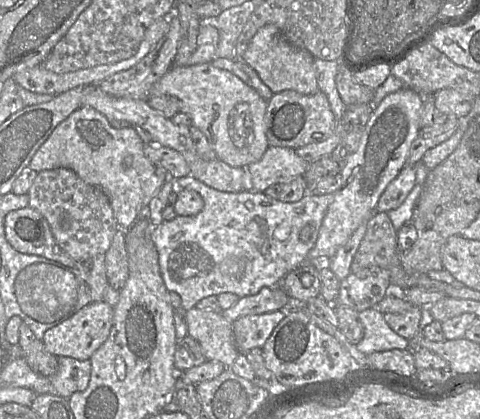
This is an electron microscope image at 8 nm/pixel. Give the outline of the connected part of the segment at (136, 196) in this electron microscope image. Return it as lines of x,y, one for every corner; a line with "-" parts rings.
81,106
61,122
32,157
29,167
37,173
56,168
74,171
87,184
100,188
109,198
118,226
129,229
137,219
146,214
150,200
168,179
167,171
152,163
143,152
145,143
132,127
114,128
109,119
90,106

